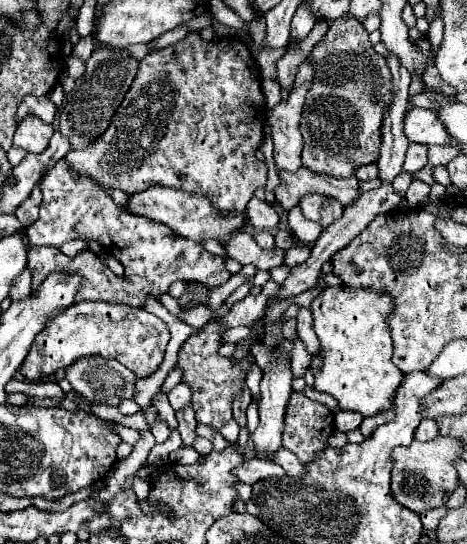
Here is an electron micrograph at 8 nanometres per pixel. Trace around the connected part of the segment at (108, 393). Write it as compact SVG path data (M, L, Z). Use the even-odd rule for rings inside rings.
M83 357L65 369L65 377L77 393L107 405L119 405L121 399L131 399L135 391L135 375L117 359Z

